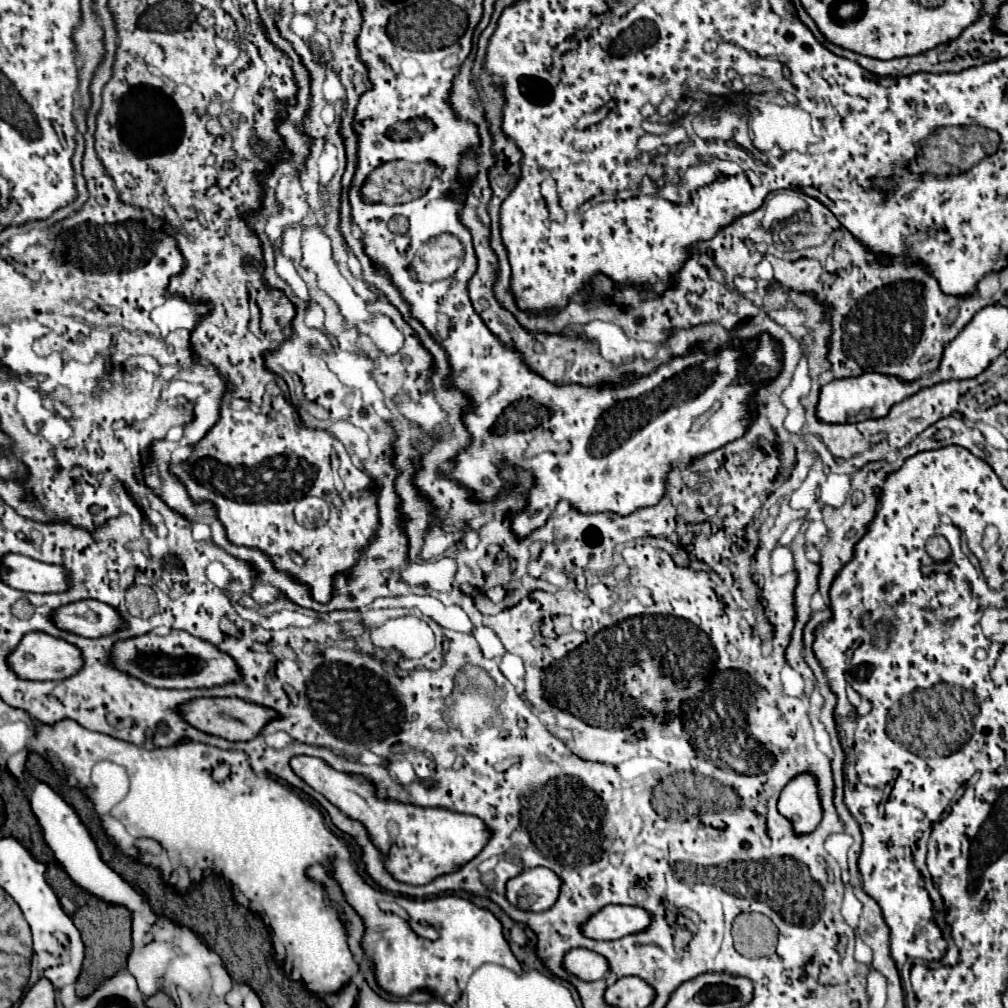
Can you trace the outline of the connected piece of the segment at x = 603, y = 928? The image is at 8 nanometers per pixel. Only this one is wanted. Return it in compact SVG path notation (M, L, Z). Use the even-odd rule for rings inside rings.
M606 906L584 924L584 934L594 940L618 940L648 930L652 914L638 906Z

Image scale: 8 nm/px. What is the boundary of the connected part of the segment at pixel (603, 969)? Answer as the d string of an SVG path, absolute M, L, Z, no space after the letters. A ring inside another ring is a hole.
M576 948L564 956L564 968L574 976L578 976L580 980L592 982L592 980L602 980L608 974L610 964L598 952Z

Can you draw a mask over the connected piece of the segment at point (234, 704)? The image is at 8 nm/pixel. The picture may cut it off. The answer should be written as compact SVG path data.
M198 698L196 702L188 702L182 706L182 716L194 728L198 728L206 734L222 736L226 740L236 740L236 742L254 740L270 720L280 718L276 710L262 706L262 704L246 702L242 698Z

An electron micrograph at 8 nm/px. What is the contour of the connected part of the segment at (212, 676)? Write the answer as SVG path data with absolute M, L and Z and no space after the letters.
M172 630L170 636L164 638L148 632L140 638L122 640L114 646L112 658L118 670L124 670L156 688L214 688L242 680L240 668L232 656L218 650L214 644L182 630Z

